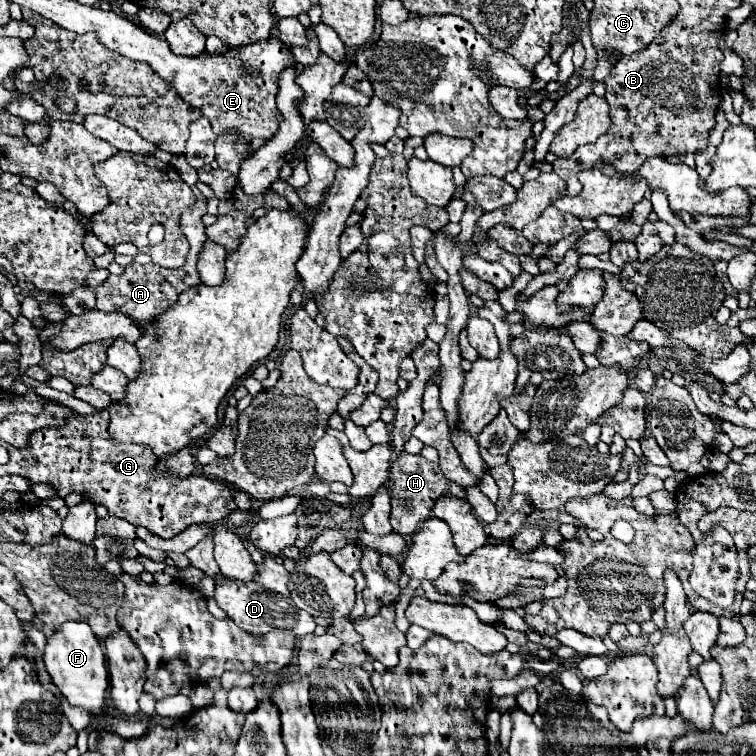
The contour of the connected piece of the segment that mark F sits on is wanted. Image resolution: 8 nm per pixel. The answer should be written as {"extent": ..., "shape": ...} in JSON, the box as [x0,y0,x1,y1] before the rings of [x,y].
{"extent":[42,622,108,714],"shape":[[[64,622],[48,638],[42,660],[44,660],[50,680],[66,696],[66,700],[72,706],[80,706],[94,714],[98,714],[102,710],[106,690],[108,690],[108,670],[106,670],[102,646],[96,640],[96,636],[92,634],[88,622]]]}

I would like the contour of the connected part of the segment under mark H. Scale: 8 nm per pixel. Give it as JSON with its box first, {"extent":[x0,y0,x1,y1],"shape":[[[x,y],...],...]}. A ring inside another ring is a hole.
{"extent":[390,452,452,538],"shape":[[[404,452],[402,456],[398,456],[392,462],[390,474],[392,474],[392,490],[390,490],[392,514],[390,514],[390,522],[392,522],[394,532],[408,538],[408,536],[416,534],[416,530],[420,528],[420,524],[424,524],[424,520],[430,518],[432,504],[440,496],[452,496],[452,490],[450,490],[452,482],[444,474],[440,474],[438,464],[428,462],[420,454],[414,456],[414,454],[408,454],[408,452]]]}

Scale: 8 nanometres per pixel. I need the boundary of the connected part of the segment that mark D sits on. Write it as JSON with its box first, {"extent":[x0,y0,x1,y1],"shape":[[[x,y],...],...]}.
{"extent":[214,580,316,638],"shape":[[[220,580],[216,584],[214,600],[228,614],[228,618],[232,618],[242,630],[246,630],[258,638],[274,628],[294,630],[298,636],[306,636],[316,630],[316,622],[308,612],[296,608],[296,604],[292,604],[292,600],[288,596],[276,596],[276,594],[268,592],[266,588],[260,588],[260,584],[256,584],[256,582]]]}

